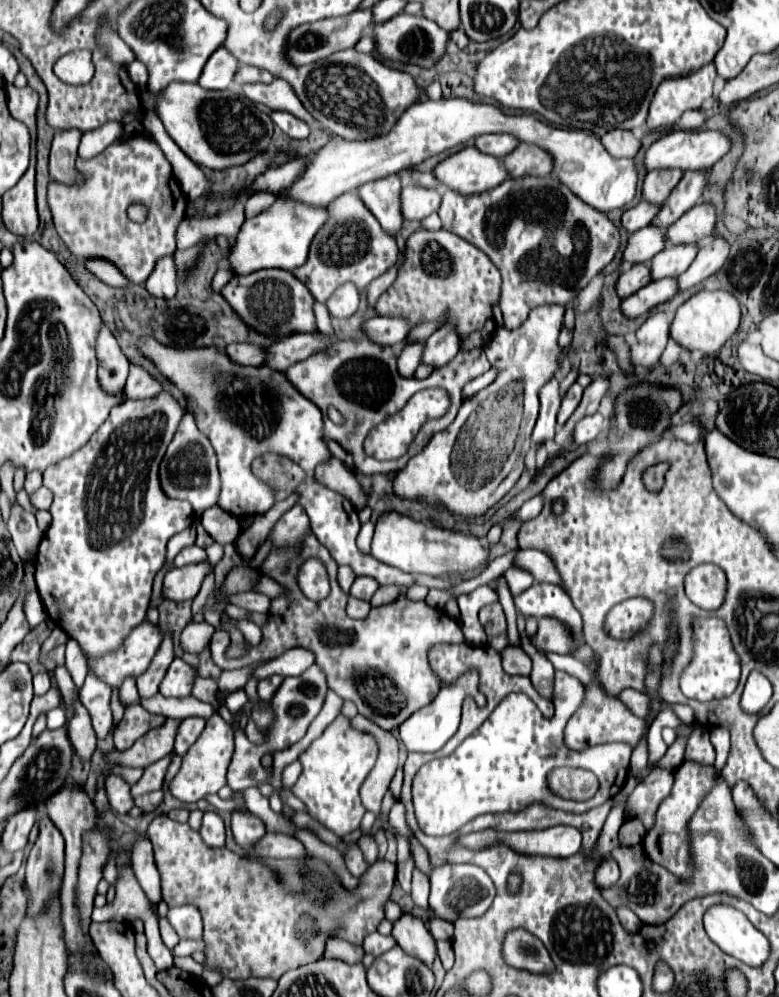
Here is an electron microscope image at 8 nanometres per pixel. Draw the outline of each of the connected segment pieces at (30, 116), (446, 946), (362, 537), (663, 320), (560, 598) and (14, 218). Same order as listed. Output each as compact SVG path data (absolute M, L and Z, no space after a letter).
M14 84L8 86L8 108L10 114L22 120L28 128L32 138L36 138L36 108L38 108L38 92L30 86L16 88Z
M438 940L438 956L440 956L444 968L450 970L450 966L452 966L452 962L454 962L454 954L452 954L452 950L450 950L450 942Z
M368 522L368 524L364 524L364 526L360 528L360 534L358 534L358 540L356 540L356 544L358 544L358 550L360 550L362 554L370 554L372 532L374 532L374 524L372 524L372 522Z
M658 312L658 314L652 314L636 330L636 344L630 348L630 360L634 366L652 368L654 364L658 364L668 342L668 328L670 328L670 322L666 314Z
M532 584L526 592L522 592L520 596L514 598L516 610L520 610L522 614L530 614L530 616L550 616L560 620L568 632L574 638L574 648L570 650L570 654L574 654L582 644L582 616L580 612L574 608L570 596L554 584Z
M34 154L30 160L30 166L26 174L20 178L20 182L8 190L2 210L2 220L6 228L18 236L32 236L38 230L38 212L36 212L36 194L34 194Z

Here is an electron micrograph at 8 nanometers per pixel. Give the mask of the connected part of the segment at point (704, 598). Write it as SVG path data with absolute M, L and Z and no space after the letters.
M702 564L692 568L686 576L686 596L702 610L716 610L722 606L726 592L726 574L716 564Z

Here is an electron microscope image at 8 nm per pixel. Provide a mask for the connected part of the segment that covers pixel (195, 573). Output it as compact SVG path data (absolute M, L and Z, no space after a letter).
M208 562L194 564L194 566L172 568L164 576L164 586L162 586L164 598L166 600L172 600L172 602L192 600L198 594L200 584L202 584L204 576L208 574L208 570L210 570L210 564Z

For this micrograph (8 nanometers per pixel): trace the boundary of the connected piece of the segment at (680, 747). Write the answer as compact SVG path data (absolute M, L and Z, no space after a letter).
M684 724L684 726L678 730L676 742L669 746L666 756L656 763L656 767L675 770L682 764L682 752L684 752L684 738L686 738L686 734L690 734L688 724Z

